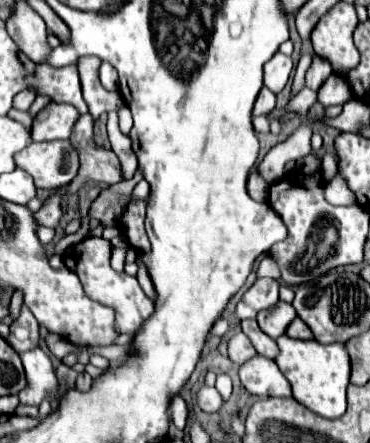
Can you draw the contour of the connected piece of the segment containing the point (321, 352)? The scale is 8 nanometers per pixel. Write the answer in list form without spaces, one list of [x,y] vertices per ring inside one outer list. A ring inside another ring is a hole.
[[[289,336],[277,338],[279,354],[275,358],[279,370],[291,382],[293,398],[323,418],[339,418],[345,414],[345,390],[349,386],[349,356],[345,344],[319,344],[317,340],[295,340]]]

